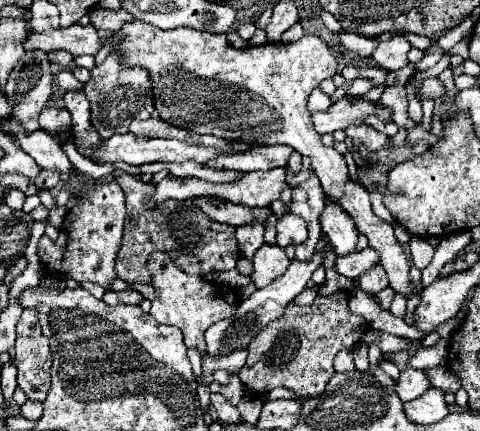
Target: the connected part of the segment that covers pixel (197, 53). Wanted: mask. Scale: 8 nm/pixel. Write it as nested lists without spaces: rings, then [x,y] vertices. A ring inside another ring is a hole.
[[[136,20],[136,22],[124,24],[122,32],[126,38],[118,44],[118,50],[124,54],[124,64],[142,66],[150,72],[150,78],[154,82],[154,106],[162,120],[178,128],[192,130],[196,134],[212,134],[224,140],[246,140],[254,144],[286,144],[298,150],[302,156],[308,156],[312,160],[312,170],[320,178],[320,184],[326,196],[332,202],[338,202],[354,218],[358,232],[368,238],[368,246],[380,254],[380,264],[388,274],[390,286],[402,296],[414,296],[418,292],[410,280],[410,274],[408,274],[410,262],[406,260],[406,254],[394,236],[394,226],[374,216],[370,196],[358,182],[350,178],[344,156],[334,148],[326,148],[320,140],[320,134],[312,128],[312,120],[308,112],[308,96],[322,80],[332,78],[338,68],[332,48],[320,36],[304,34],[298,42],[292,42],[292,44],[278,42],[278,44],[248,46],[238,50],[228,44],[226,34],[200,32],[188,26],[162,30]]]

